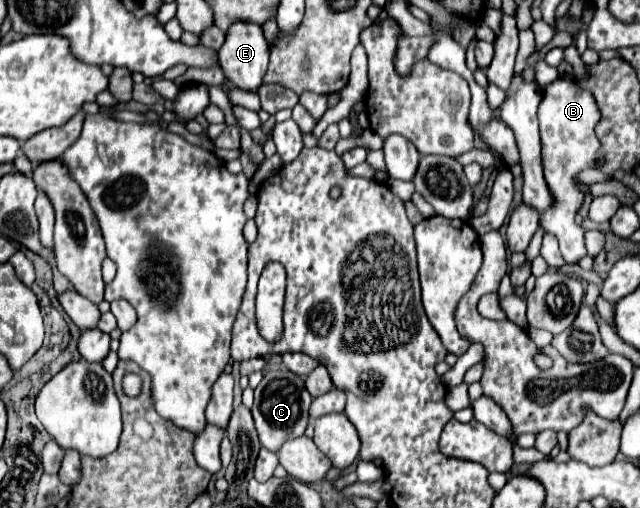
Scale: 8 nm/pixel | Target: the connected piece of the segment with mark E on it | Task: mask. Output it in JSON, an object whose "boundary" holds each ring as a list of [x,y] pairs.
{"boundary":[[[244,22],[232,24],[232,30],[228,30],[228,34],[226,34],[224,46],[218,50],[218,60],[226,74],[226,80],[232,82],[236,88],[240,88],[244,92],[254,92],[254,94],[258,92],[258,88],[262,86],[262,80],[266,76],[268,58],[270,58],[270,48],[266,44],[262,28],[244,24]]]}

